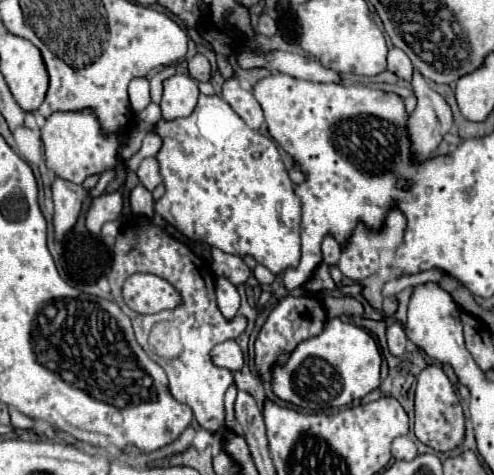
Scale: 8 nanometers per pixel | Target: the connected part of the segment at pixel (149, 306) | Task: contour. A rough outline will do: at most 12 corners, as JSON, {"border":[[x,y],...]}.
{"border":[[128,277],[122,293],[138,313],[158,313],[182,303],[166,279]]}

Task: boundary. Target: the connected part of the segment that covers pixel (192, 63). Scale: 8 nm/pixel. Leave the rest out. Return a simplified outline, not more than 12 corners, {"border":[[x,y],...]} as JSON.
{"border":[[196,53],[188,61],[190,77],[210,81],[210,63]]}

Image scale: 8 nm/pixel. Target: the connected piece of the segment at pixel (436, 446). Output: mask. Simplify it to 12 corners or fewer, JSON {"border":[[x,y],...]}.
{"border":[[446,373],[416,385],[414,433],[434,451],[464,443],[464,413]]}

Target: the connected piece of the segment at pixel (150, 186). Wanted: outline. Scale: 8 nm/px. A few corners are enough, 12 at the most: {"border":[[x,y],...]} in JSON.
{"border":[[144,159],[138,167],[140,183],[154,191],[162,183],[158,161]]}

